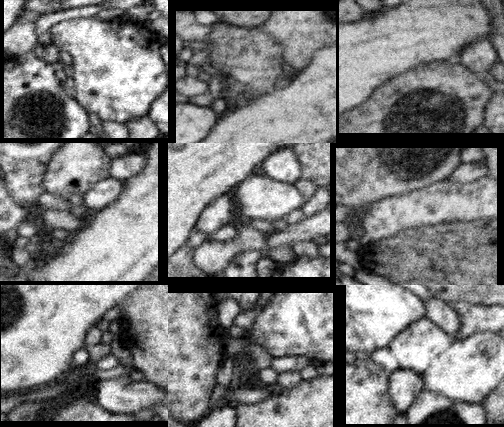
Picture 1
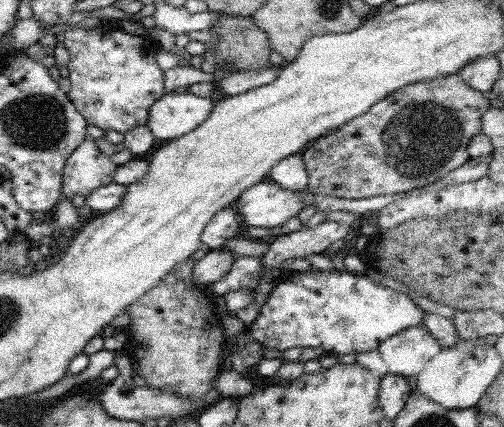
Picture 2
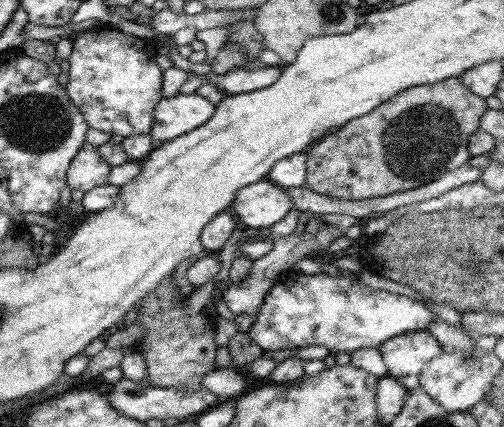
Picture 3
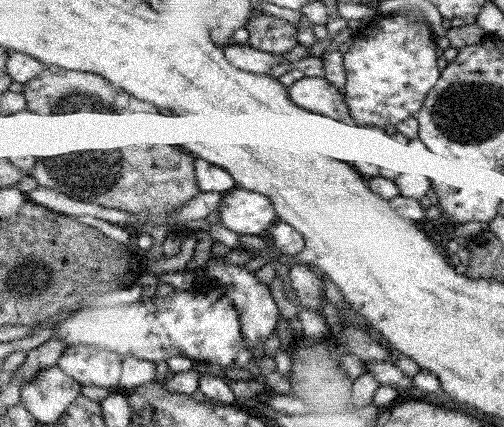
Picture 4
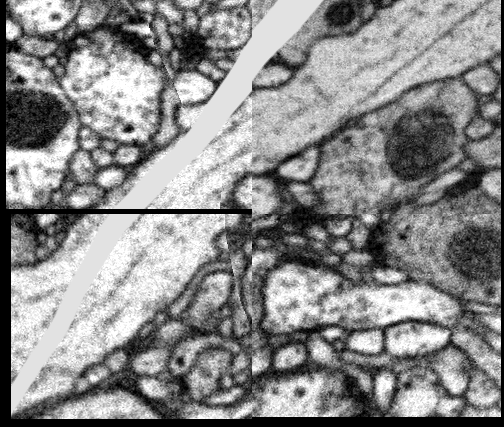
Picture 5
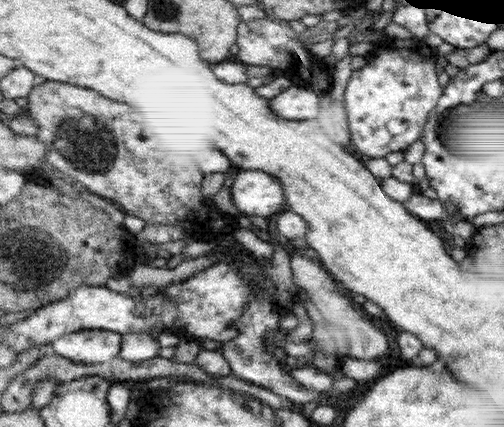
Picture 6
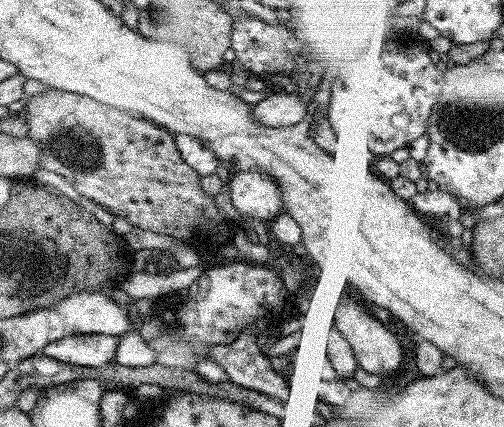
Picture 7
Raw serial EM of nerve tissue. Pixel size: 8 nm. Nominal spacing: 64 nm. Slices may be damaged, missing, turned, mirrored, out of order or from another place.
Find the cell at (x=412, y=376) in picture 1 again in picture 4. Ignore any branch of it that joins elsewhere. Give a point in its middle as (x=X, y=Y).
(x=115, y=412)

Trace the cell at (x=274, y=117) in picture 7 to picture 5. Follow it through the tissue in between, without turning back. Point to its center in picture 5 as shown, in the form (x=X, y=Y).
(x=188, y=88)

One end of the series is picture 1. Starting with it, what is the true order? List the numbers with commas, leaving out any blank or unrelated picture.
1, 2, 3, 4, 5, 6, 7

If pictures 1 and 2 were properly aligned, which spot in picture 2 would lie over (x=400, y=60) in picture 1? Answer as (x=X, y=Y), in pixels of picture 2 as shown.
(x=398, y=70)

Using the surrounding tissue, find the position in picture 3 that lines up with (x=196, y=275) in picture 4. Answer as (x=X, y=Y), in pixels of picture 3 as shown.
(x=306, y=265)

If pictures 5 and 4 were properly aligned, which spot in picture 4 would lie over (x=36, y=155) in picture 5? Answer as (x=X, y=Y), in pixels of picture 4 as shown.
(x=458, y=151)

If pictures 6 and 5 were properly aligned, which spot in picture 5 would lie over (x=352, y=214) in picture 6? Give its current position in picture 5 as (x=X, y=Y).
(x=166, y=228)

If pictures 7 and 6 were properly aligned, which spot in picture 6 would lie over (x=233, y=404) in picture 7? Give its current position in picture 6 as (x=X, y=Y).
(x=236, y=398)

